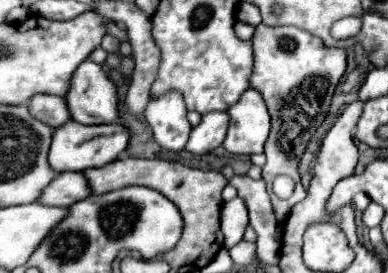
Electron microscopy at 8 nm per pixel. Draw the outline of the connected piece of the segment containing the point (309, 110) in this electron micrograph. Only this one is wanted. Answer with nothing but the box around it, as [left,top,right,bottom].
[249,24,347,224]

